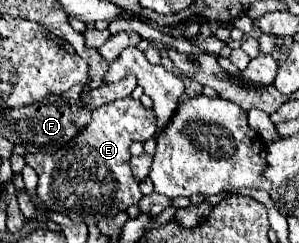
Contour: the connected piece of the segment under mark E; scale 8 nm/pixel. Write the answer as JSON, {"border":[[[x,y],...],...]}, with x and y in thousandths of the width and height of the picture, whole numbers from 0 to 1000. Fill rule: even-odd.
{"border":[[[418,399],[378,424],[324,440],[311,490],[271,556],[251,556],[204,621],[177,638],[84,638],[84,671],[110,687],[130,728],[124,811],[171,860],[204,868],[244,909],[324,918],[358,893],[385,893],[472,819],[465,753],[452,745],[431,679],[431,597],[452,572],[498,572],[525,539],[512,457],[485,449],[472,416]]]}

